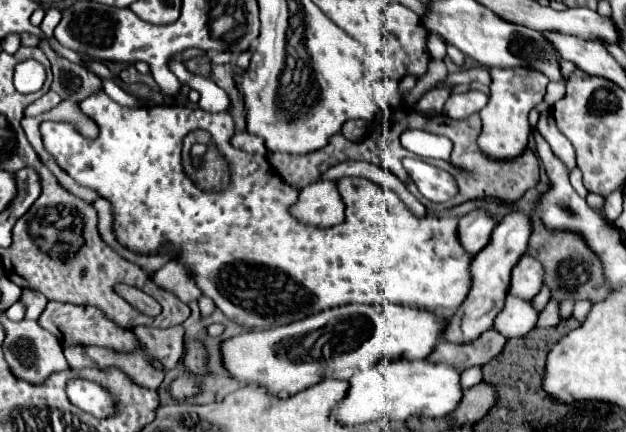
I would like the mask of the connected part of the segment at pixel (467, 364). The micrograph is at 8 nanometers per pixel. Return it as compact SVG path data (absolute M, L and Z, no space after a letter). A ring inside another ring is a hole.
M486 330L472 344L458 346L440 340L426 360L434 364L448 364L454 366L458 372L464 372L472 366L488 364L496 354L500 354L504 344L506 344L504 336L500 336L496 330Z

